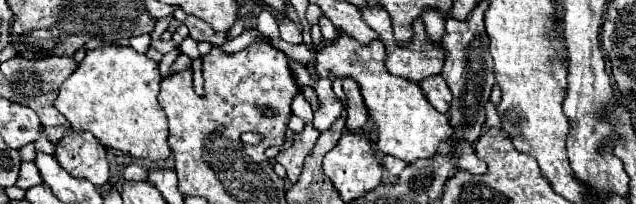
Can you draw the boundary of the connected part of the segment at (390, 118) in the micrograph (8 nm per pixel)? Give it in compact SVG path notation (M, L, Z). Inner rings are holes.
M338 36L332 46L318 50L314 68L316 74L322 78L354 78L360 84L368 114L378 126L376 148L382 154L396 156L408 164L416 162L418 158L436 156L438 146L446 140L452 142L454 138L448 118L434 110L418 84L392 76L384 68L384 60L386 52L380 40L376 40L372 48L362 48L362 44L356 44L356 40L352 40L350 36Z

